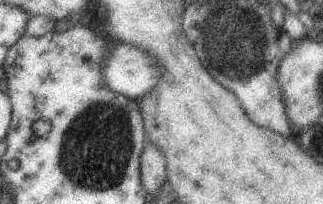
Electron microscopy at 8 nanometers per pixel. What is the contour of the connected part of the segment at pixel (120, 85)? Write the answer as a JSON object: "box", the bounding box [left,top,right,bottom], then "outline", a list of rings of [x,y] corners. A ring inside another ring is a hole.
{"box":[104,43,162,100],"outline":[[[115,43],[110,50],[107,62],[104,62],[104,80],[110,90],[124,94],[132,100],[146,96],[162,78],[156,56],[140,46],[128,43]]]}

